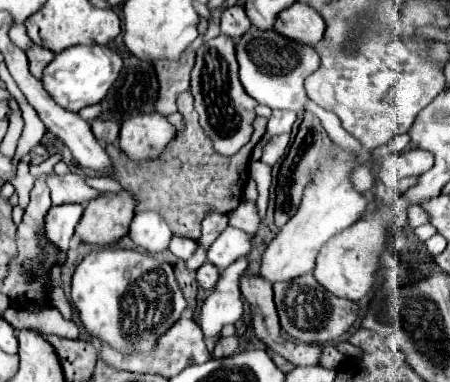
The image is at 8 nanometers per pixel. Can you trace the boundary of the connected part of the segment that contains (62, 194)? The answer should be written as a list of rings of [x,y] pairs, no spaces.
[[[50,173],[46,177],[46,183],[48,183],[48,189],[50,189],[54,205],[86,203],[86,201],[98,197],[98,191],[88,187],[84,183],[84,177],[76,175],[76,173],[66,173],[66,175]]]

